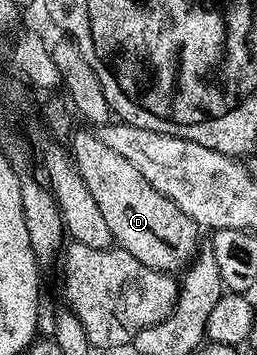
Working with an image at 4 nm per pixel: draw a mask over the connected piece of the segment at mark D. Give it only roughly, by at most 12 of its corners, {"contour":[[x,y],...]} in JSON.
{"contour":[[91,129],[68,150],[111,239],[185,271],[198,223]]}

